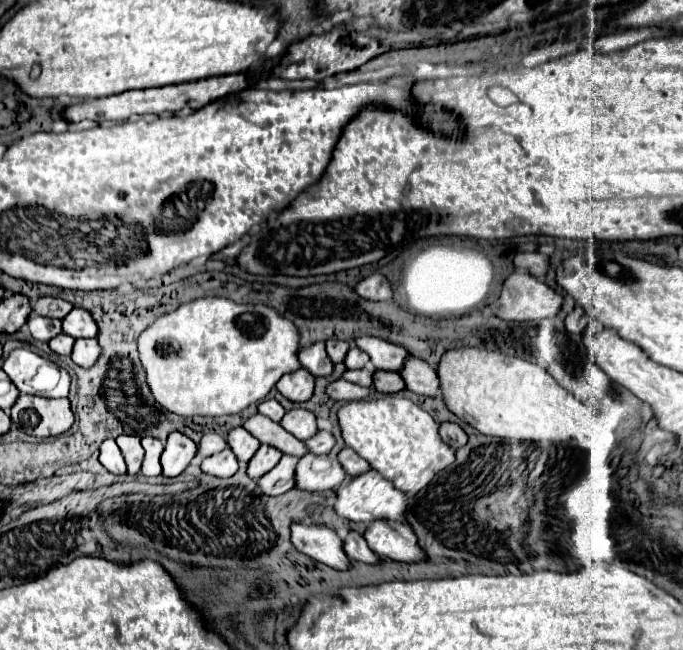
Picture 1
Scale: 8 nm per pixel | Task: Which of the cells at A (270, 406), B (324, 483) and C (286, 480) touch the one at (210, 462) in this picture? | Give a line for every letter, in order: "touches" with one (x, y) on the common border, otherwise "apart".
A: apart
B: apart
C: apart

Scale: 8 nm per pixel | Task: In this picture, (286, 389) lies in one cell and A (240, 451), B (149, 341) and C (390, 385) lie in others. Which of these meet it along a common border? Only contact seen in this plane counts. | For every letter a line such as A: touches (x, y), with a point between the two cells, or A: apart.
A: apart
B: touches (287, 373)
C: apart

